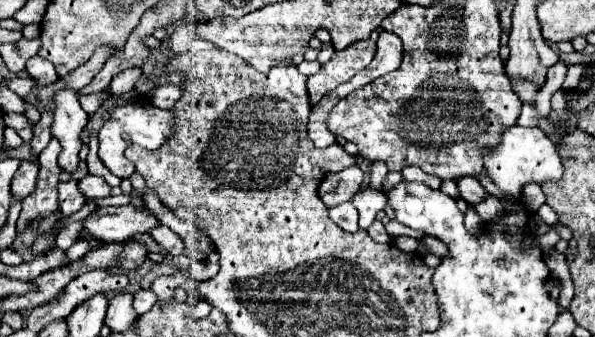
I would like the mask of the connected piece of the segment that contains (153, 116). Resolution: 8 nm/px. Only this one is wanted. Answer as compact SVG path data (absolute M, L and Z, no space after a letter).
M133 98L131 102L117 106L109 120L101 126L99 130L99 158L101 162L120 179L127 179L136 170L134 164L125 158L124 151L129 144L139 144L147 150L157 150L159 146L163 146L171 134L173 134L173 126L175 126L175 114L171 110L163 110L157 108L149 102L149 98Z

